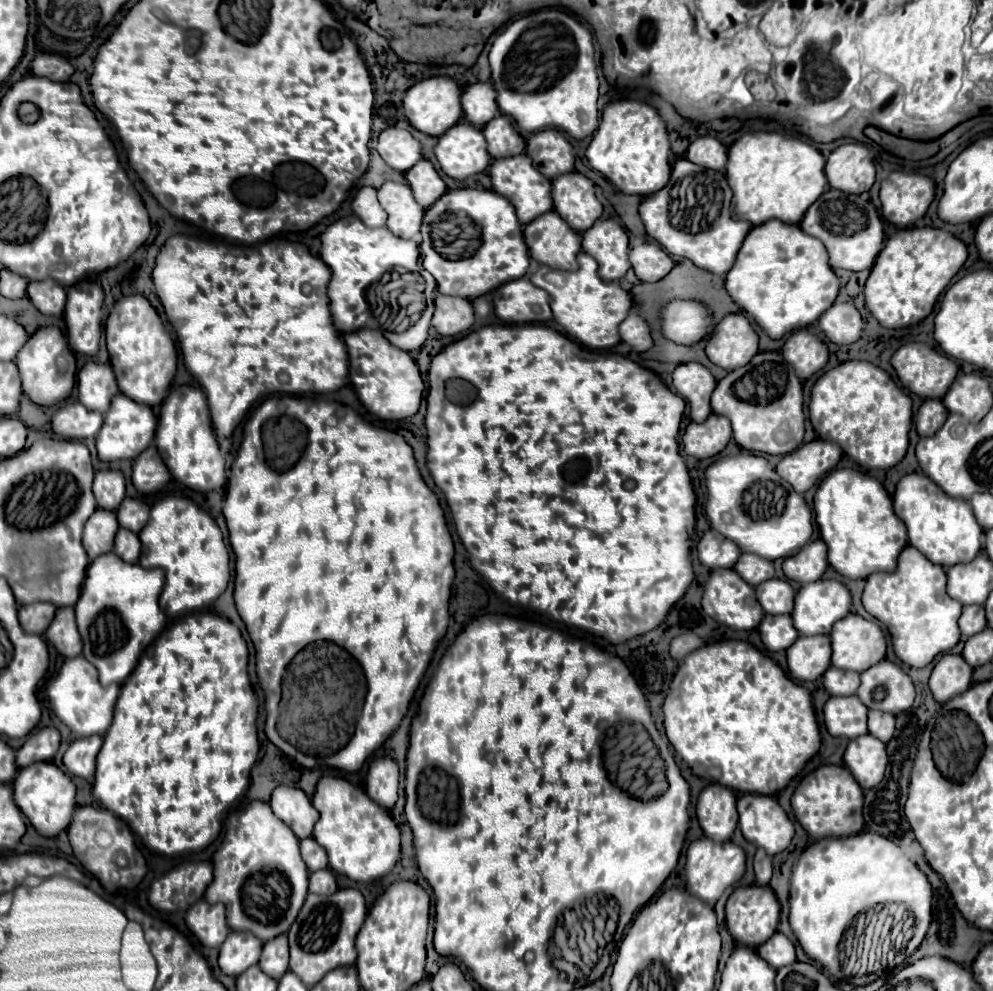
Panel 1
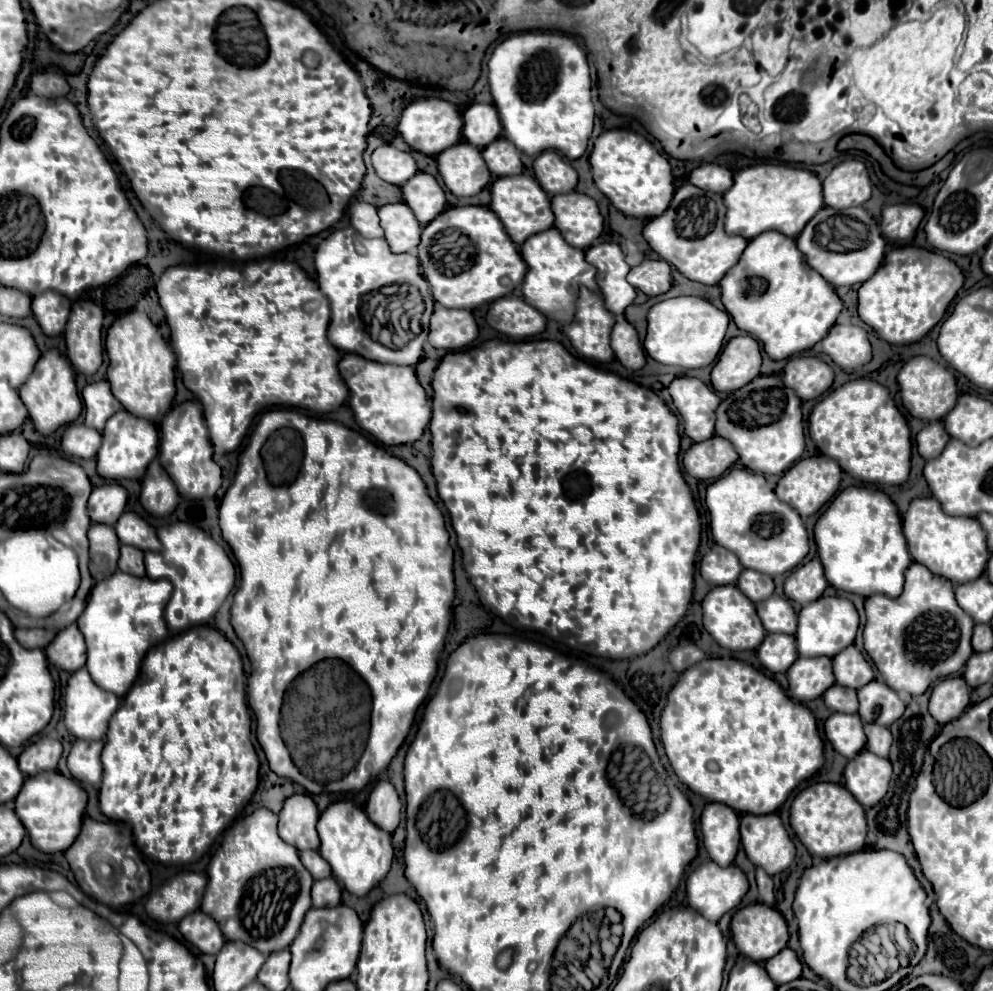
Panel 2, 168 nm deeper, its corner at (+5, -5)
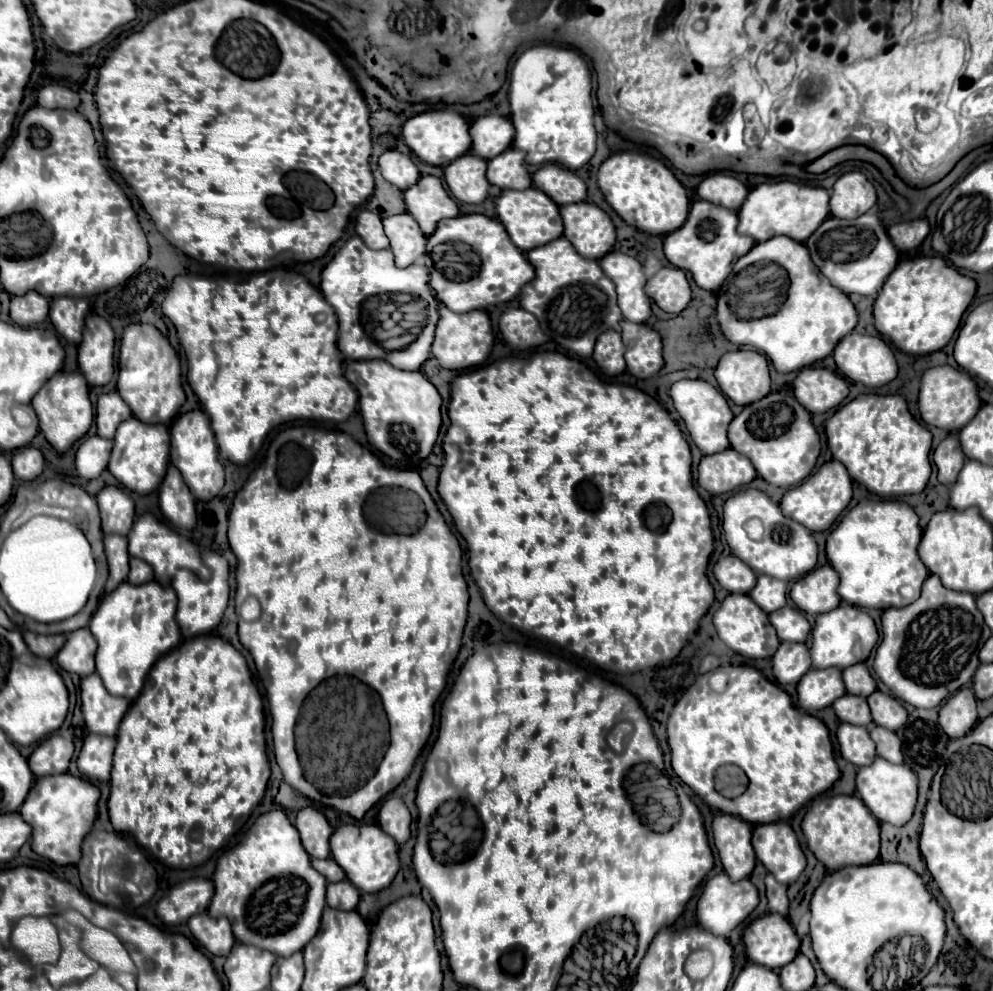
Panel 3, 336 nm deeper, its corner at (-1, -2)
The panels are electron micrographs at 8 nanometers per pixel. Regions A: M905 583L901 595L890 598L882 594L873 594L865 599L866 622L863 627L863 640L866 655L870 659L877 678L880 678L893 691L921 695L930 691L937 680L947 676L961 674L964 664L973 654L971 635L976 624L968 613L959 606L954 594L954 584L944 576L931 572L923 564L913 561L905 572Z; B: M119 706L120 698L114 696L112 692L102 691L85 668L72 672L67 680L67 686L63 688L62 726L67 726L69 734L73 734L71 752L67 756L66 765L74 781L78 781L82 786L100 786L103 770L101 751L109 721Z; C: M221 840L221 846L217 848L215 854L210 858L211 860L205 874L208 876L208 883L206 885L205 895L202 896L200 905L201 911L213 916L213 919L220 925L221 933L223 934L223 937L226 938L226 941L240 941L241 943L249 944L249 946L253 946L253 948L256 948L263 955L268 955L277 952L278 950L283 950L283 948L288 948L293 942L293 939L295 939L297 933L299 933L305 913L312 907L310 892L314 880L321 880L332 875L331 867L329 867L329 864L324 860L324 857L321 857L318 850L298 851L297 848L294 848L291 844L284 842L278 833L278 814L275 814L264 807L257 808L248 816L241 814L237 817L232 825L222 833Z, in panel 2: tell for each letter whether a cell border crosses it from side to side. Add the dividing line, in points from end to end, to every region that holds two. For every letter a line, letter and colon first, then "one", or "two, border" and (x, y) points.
A: one
B: two, border (73, 740), (78, 738), (103, 741)
C: two, border (299, 851), (300, 863), (314, 879)

